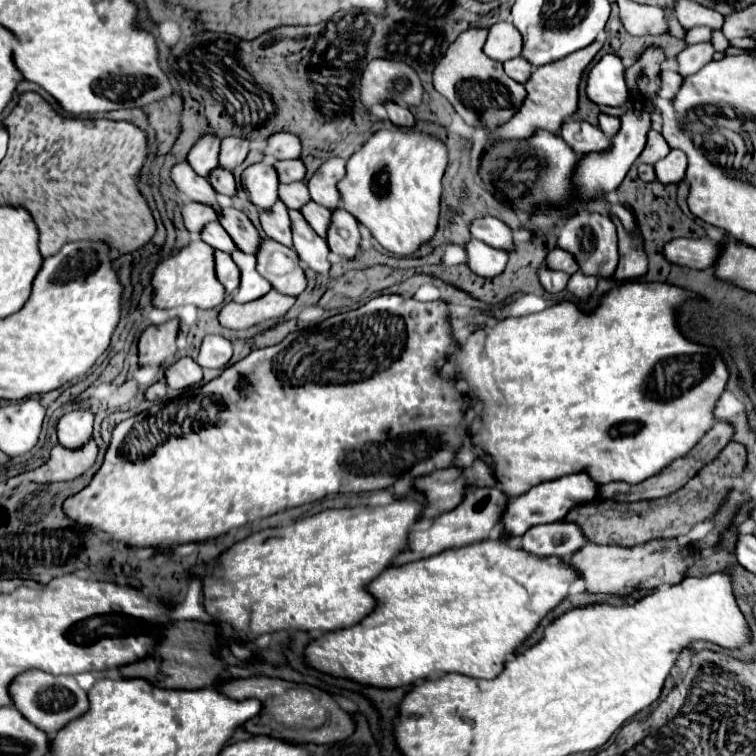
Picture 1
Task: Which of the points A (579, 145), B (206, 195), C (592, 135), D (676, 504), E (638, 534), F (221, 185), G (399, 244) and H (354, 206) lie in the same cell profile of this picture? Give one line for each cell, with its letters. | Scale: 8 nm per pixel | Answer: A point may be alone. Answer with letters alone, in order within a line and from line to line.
A C
B
D E
F
G H

